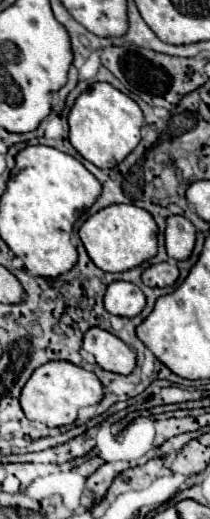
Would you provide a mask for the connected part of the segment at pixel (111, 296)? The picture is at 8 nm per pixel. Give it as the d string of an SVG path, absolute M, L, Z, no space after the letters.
M112 282L104 294L104 306L110 314L134 318L142 312L146 298L142 290L132 282Z

